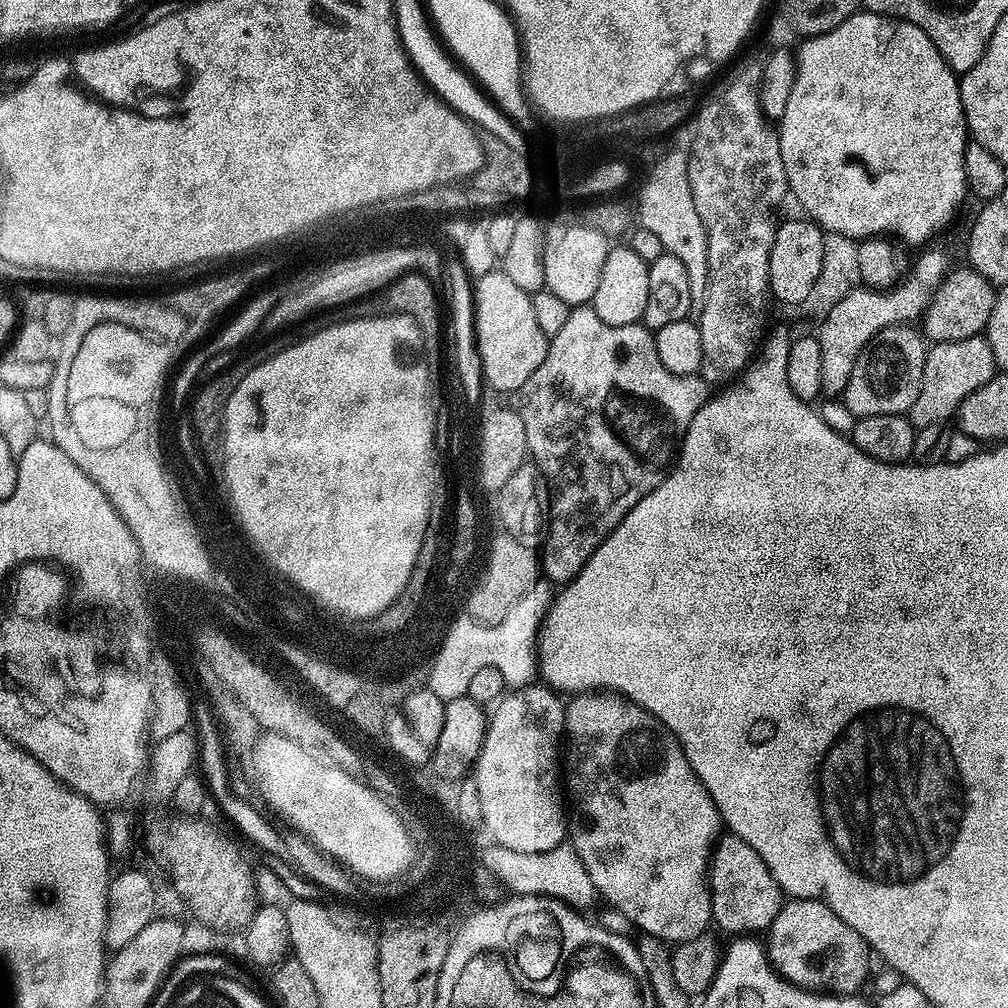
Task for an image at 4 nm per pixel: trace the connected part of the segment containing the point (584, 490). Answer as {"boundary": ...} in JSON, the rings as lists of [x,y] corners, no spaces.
{"boundary":[[[576,306],[572,308],[570,318],[566,318],[562,330],[558,330],[558,334],[550,337],[548,353],[546,358],[542,358],[542,366],[538,366],[538,370],[534,370],[530,378],[526,378],[526,382],[518,390],[519,396],[518,411],[522,418],[522,427],[526,429],[528,456],[531,463],[537,464],[540,468],[541,474],[548,482],[550,493],[548,526],[542,540],[542,572],[553,585],[563,586],[576,577],[582,566],[586,566],[594,550],[602,546],[604,539],[620,525],[628,511],[666,479],[677,459],[680,445],[684,443],[686,430],[690,430],[690,422],[694,422],[694,414],[698,414],[698,410],[702,410],[702,406],[710,399],[710,386],[698,374],[695,376],[670,374],[670,370],[662,366],[662,358],[658,358],[655,335],[643,323],[610,326],[602,322],[602,318],[598,318],[598,314],[591,306]]]}

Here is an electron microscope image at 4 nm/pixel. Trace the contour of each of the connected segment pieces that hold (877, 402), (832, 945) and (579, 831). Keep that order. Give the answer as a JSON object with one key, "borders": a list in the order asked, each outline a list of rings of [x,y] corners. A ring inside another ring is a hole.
{"borders":[[[[894,324],[882,330],[858,354],[858,362],[844,387],[842,401],[859,418],[874,414],[907,414],[918,398],[922,386],[922,370],[926,355],[926,340],[915,327]]],[[[789,899],[778,918],[766,929],[766,947],[773,967],[799,988],[825,994],[856,994],[869,979],[870,949],[854,926],[846,926],[830,906],[820,900]]],[[[576,694],[571,697],[570,703],[564,709],[564,731],[566,736],[566,796],[570,801],[570,843],[572,849],[582,858],[590,880],[594,882],[597,893],[609,900],[607,902],[613,909],[621,911],[630,922],[643,933],[644,936],[653,936],[677,946],[687,940],[698,938],[709,931],[713,923],[712,893],[708,890],[708,865],[713,847],[721,835],[722,821],[720,812],[714,806],[706,786],[694,774],[678,738],[657,716],[639,708],[624,699],[619,694]]]]}

